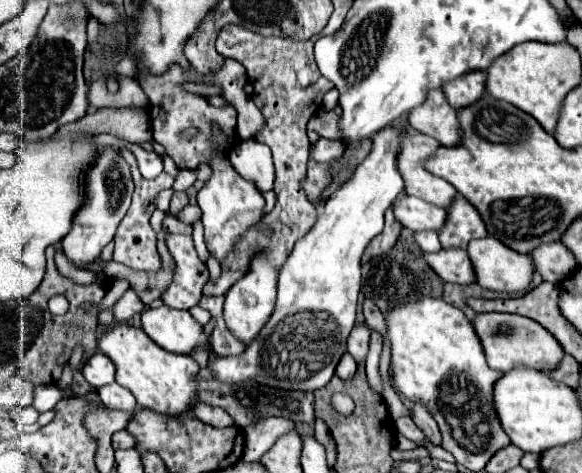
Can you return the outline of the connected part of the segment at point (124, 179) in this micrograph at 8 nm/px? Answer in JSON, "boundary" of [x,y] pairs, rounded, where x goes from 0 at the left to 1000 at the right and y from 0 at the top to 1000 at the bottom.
{"boundary":[[[180,309],[167,330],[163,351],[146,368],[146,381],[149,381],[149,410],[156,414],[156,423],[149,427],[146,440],[132,448],[122,490],[105,507],[108,537],[115,541],[119,554],[125,554],[129,567],[139,571],[160,558],[174,541],[174,529],[194,507],[204,469],[211,465],[225,431],[225,410],[229,410],[229,381],[222,368],[222,351],[204,330],[204,313]]]}

